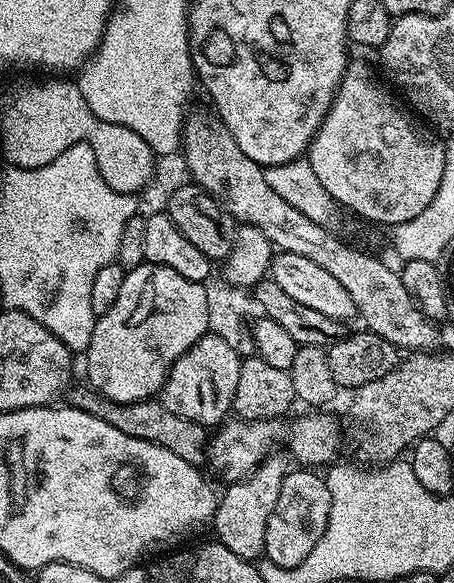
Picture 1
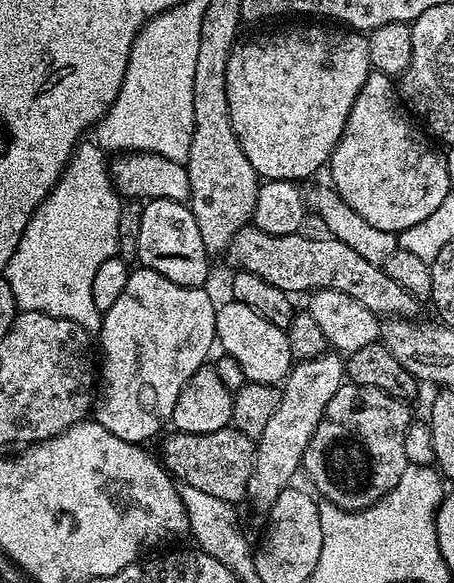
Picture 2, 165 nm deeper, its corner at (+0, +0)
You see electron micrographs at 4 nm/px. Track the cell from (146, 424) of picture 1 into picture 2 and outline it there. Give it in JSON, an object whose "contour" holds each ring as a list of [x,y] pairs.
{"contour":[[[226,427],[210,434],[186,434],[173,431],[172,436],[163,437],[164,445],[158,451],[159,459],[165,468],[180,484],[194,486],[205,494],[214,494],[229,502],[243,501],[248,495],[250,474],[254,470],[256,446],[237,428]]]}

